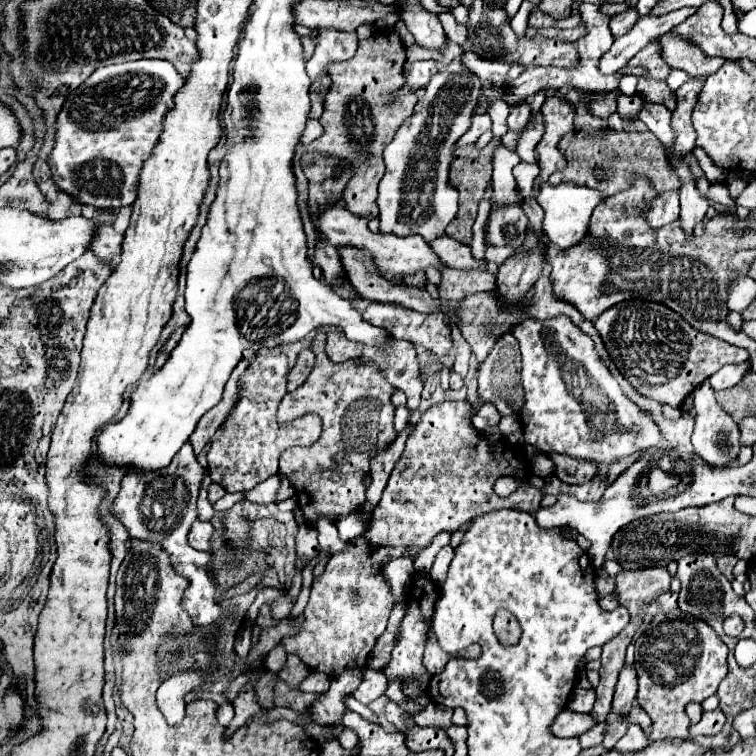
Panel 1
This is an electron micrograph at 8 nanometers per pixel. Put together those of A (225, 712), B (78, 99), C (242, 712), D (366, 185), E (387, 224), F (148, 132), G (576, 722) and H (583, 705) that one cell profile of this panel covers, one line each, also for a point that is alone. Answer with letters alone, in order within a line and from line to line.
A
B F
C
D
E
G
H

